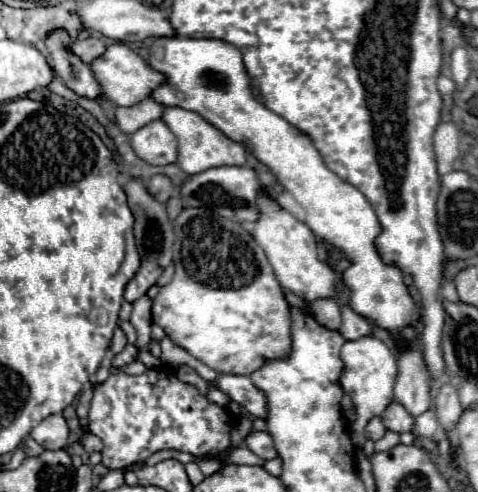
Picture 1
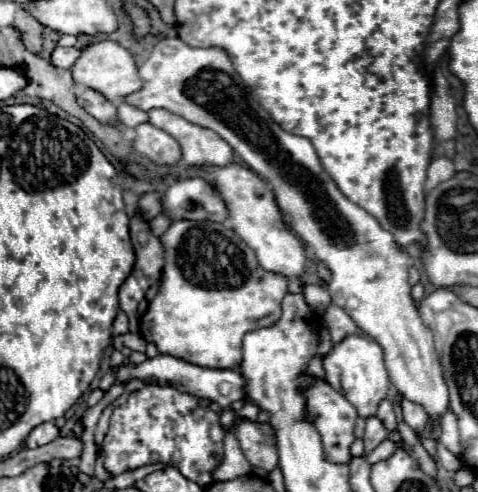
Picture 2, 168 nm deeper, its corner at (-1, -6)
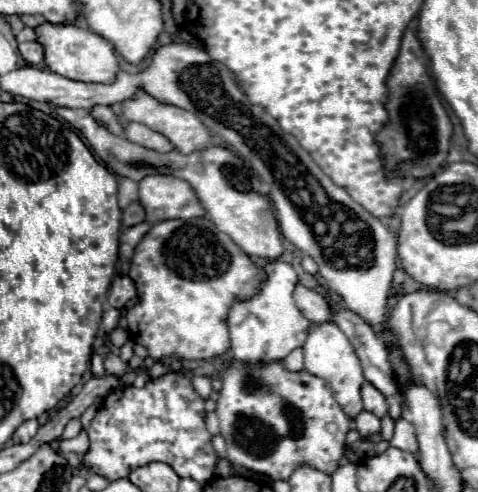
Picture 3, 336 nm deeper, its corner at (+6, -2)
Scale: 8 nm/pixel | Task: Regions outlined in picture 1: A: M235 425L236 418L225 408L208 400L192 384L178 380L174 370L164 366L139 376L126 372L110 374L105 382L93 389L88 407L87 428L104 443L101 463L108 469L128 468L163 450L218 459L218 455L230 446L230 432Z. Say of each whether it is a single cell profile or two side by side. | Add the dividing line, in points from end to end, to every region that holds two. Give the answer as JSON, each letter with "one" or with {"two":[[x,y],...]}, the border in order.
{"A":"one"}

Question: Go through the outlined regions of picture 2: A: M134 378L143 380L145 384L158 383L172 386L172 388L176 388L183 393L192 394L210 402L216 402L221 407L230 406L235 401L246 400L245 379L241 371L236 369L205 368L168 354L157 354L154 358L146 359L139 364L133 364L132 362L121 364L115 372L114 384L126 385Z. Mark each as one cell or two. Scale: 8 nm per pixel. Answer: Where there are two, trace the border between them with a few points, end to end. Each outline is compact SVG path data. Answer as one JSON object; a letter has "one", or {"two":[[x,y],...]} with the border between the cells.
{"A":"one"}

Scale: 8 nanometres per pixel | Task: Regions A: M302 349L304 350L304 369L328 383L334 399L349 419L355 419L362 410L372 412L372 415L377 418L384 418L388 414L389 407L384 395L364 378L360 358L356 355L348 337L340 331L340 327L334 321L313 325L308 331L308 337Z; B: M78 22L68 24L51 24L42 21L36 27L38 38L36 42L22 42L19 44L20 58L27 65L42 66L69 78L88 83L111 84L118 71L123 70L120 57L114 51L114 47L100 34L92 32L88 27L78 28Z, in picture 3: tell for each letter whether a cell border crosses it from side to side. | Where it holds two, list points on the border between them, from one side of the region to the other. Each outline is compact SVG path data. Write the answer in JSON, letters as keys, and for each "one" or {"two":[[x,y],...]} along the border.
{"A":{"two":[[366,380],[360,388],[364,409]]},"B":{"two":[[36,41],[43,47],[44,64]]}}

